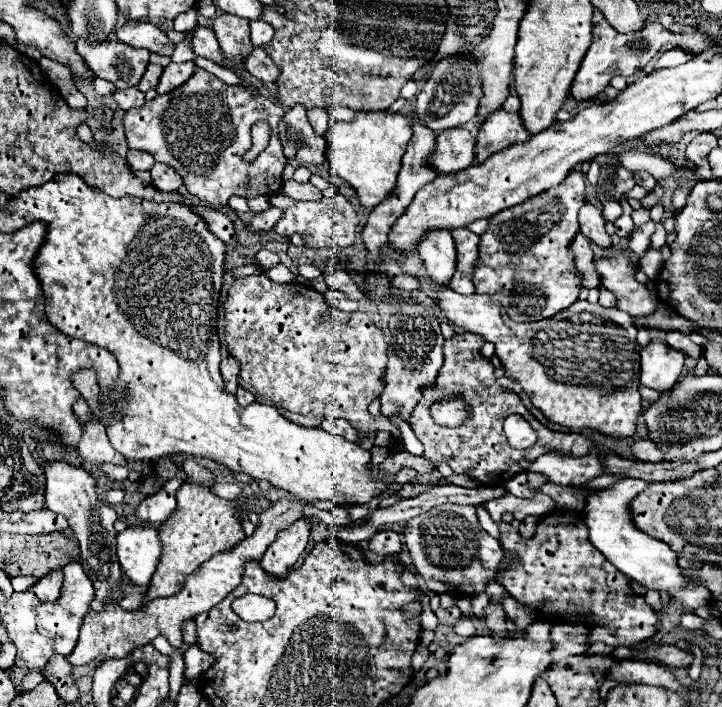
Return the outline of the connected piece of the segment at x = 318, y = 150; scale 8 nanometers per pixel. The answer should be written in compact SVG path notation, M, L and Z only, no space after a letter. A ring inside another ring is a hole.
M300 104L286 112L278 130L288 160L296 160L302 166L322 164L326 160L326 140L314 134L306 118L306 108Z

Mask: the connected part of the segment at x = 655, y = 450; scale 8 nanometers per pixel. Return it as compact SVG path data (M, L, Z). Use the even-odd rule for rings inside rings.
M638 440L634 446L632 446L632 454L634 458L638 460L646 460L646 462L662 462L664 460L664 448L654 442L654 440Z

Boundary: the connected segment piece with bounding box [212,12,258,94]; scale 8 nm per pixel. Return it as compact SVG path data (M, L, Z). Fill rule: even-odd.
M224 12L218 18L214 18L212 28L214 28L214 34L216 34L220 48L222 48L222 56L224 56L222 66L230 68L240 78L240 84L248 92L258 94L258 88L252 84L246 84L242 74L236 70L236 66L244 66L244 60L254 50L254 44L250 42L250 20L242 20L238 16Z

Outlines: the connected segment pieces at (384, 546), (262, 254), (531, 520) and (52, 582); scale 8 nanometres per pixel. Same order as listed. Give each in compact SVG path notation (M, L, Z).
M380 530L368 540L368 550L378 554L378 556L388 556L388 554L398 554L402 548L400 536L394 530Z
M260 250L256 254L256 262L266 270L266 268L272 268L272 266L280 264L280 258L274 252L270 252L270 250Z
M526 516L526 518L520 522L520 526L518 526L518 532L520 532L524 538L530 538L530 536L534 534L536 522L538 522L538 518L534 518L534 516Z
M52 570L48 572L44 578L40 578L36 584L34 584L34 594L42 600L42 602L54 602L58 600L60 596L60 588L62 588L62 580L64 580L64 574L62 570Z

